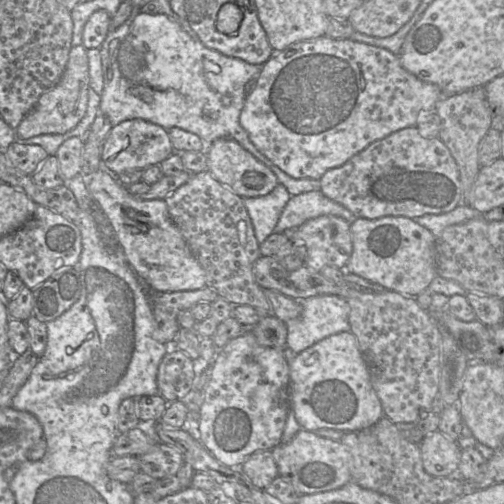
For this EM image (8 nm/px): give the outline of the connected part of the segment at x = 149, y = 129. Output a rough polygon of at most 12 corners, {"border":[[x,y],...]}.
{"border":[[143,119],[112,127],[101,161],[113,175],[159,165],[168,130]]}

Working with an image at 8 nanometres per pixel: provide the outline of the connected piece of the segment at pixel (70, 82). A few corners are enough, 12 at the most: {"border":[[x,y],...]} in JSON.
{"border":[[72,46],[59,82],[22,119],[16,140],[64,134],[88,106],[87,49]]}

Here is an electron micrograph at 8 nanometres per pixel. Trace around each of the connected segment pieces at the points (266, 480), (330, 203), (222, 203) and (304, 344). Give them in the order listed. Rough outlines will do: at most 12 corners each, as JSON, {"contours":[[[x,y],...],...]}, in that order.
{"contours":[[[271,450],[251,454],[242,472],[258,489],[279,475]],[[315,190],[291,196],[274,229],[295,229],[332,215],[350,224],[348,209]],[[209,171],[165,202],[232,305],[271,313],[253,273],[260,244],[244,199]],[[336,295],[299,301],[286,322],[287,352],[350,331],[350,306]]]}

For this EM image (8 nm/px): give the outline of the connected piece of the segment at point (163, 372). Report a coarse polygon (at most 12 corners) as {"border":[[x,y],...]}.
{"border":[[171,348],[157,372],[159,394],[181,401],[194,378],[193,360]]}

